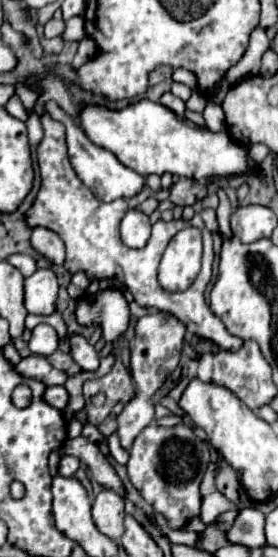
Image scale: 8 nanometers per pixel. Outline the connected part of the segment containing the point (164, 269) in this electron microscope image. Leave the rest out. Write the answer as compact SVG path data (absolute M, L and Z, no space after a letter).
M181 230L167 246L159 264L159 284L165 292L183 292L201 270L201 232Z

